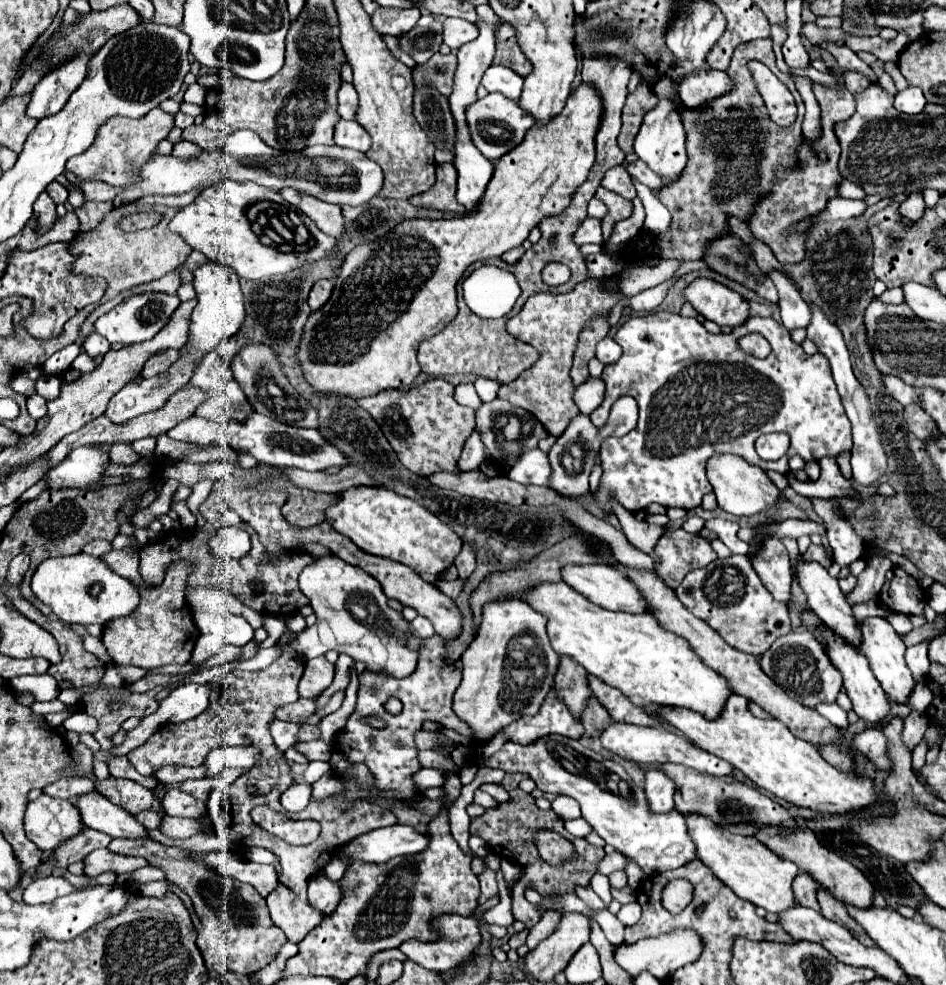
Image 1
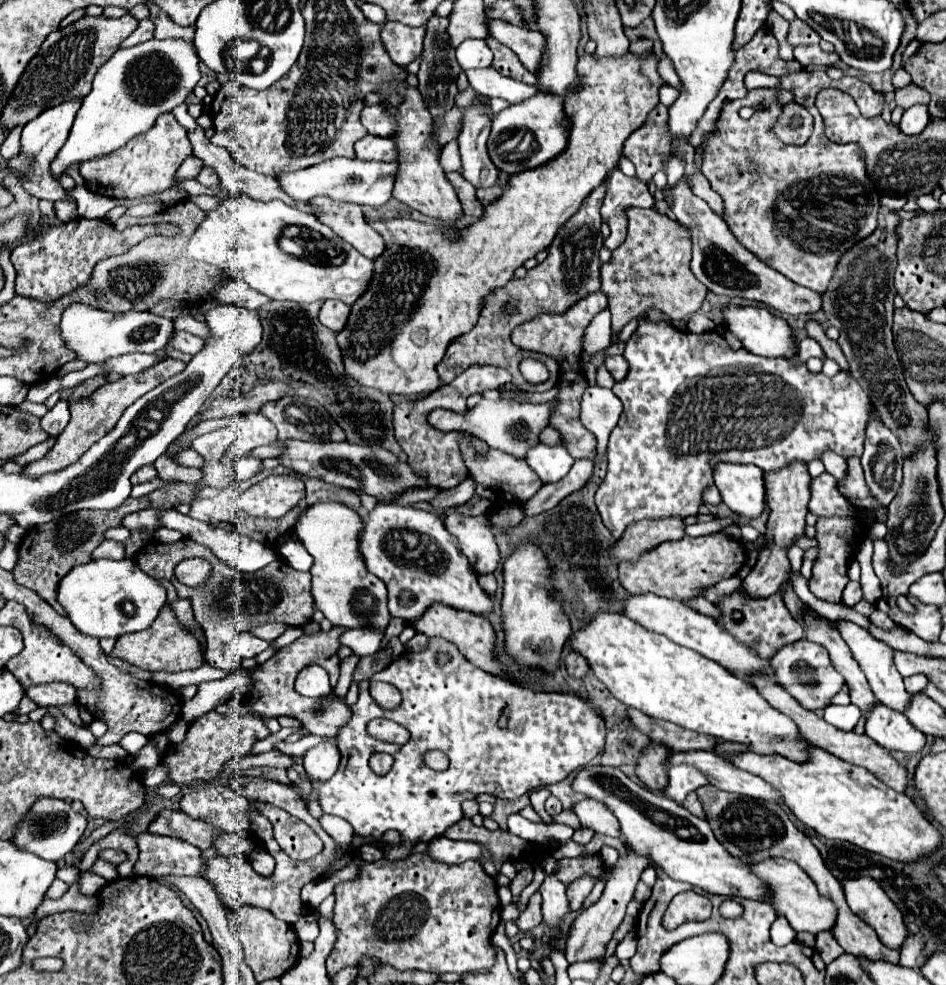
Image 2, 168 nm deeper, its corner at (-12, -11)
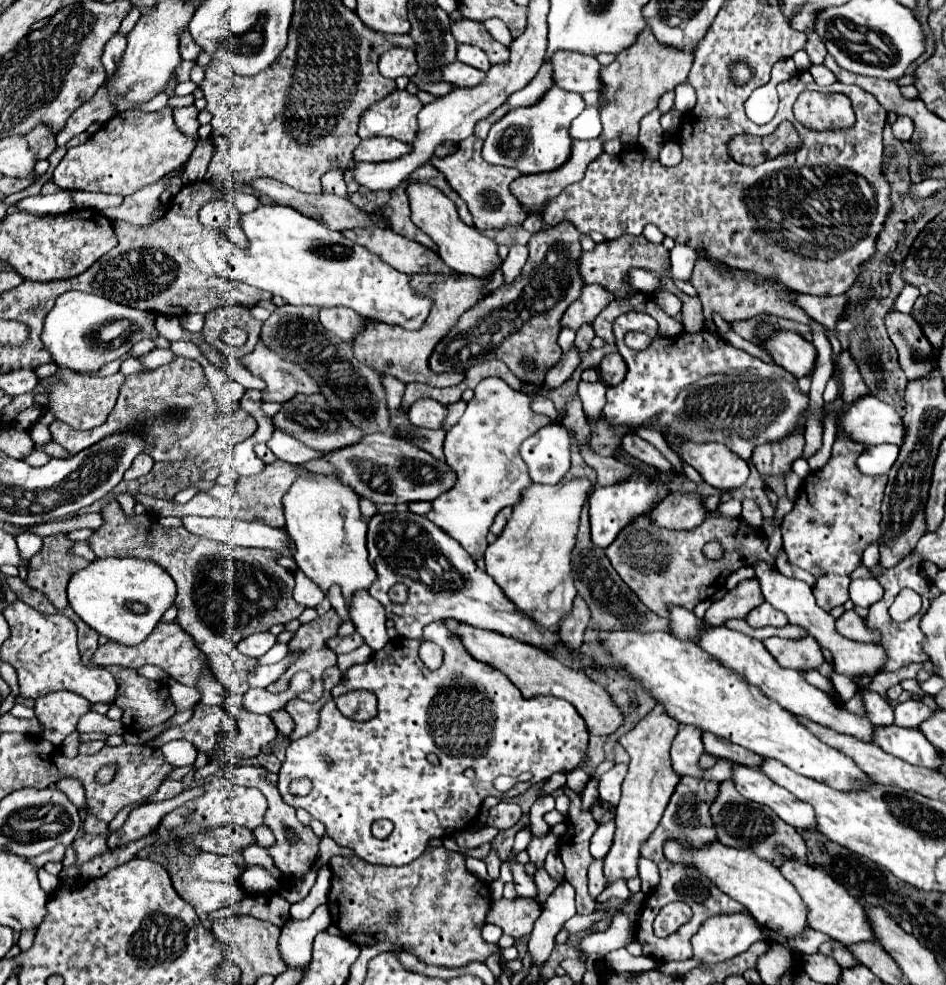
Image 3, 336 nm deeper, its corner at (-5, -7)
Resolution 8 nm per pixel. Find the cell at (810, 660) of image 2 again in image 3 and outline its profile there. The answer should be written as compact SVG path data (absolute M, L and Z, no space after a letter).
M769 637L763 641L763 645L777 659L777 663L781 667L795 669L799 673L817 669L825 661L819 643L813 637L805 637L805 639L797 639L797 641Z

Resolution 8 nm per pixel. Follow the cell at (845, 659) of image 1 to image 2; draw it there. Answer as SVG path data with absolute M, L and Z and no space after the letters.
M874 703L866 717L866 735L878 745L894 751L916 753L924 747L926 737L912 727L912 723L898 711L892 711L884 703Z

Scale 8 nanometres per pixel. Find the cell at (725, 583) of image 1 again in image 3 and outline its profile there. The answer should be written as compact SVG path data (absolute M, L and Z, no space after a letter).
M763 603L759 607L755 607L747 619L745 619L751 627L785 627L789 621L787 621L787 615L783 615L781 611L775 611L769 603Z

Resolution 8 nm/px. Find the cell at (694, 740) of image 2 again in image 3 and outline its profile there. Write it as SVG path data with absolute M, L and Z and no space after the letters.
M703 733L703 745L709 755L727 759L727 761L733 761L733 763L739 763L745 767L759 767L759 763L763 763L763 757L759 757L727 739L719 739L717 735L711 735L711 733Z

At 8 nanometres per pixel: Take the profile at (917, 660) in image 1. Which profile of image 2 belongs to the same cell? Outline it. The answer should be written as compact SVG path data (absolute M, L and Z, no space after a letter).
M912 675L912 677L906 677L906 679L904 679L906 689L908 689L908 691L912 691L912 693L922 691L928 683L930 683L930 681L928 681L924 675Z

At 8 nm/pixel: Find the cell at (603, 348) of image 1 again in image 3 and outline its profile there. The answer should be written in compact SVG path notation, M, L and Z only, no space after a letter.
M609 353L603 357L601 361L601 379L605 383L613 383L613 385L619 385L627 375L627 369L625 369L625 363L623 363L623 357L619 353Z

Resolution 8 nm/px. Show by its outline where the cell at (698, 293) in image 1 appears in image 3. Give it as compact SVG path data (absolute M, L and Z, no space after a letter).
M761 325L759 335L765 339L767 351L779 367L797 375L797 379L811 375L815 369L815 347L793 331L775 331L769 325Z

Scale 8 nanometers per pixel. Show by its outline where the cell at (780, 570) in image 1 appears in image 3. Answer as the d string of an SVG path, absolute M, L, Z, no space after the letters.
M865 691L865 711L867 711L867 717L879 727L893 725L893 721L895 721L893 709L883 701L881 695L877 695L873 691Z

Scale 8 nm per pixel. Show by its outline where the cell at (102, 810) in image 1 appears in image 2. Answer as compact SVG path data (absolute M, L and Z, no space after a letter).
M154 833L134 835L140 857L134 865L136 875L198 875L202 869L202 853L198 847L182 839L170 839Z

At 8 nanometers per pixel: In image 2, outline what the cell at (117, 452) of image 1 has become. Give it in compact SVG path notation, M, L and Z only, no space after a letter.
M162 455L156 463L154 463L158 477L164 481L186 481L186 483L198 483L202 479L202 469L194 469L194 467L180 467L178 463L174 463L168 455Z

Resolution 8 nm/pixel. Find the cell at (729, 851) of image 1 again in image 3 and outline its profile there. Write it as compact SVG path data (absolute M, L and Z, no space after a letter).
M789 859L779 867L779 871L783 873L783 877L789 883L793 883L793 887L801 895L803 903L809 907L809 927L811 929L829 935L833 941L839 941L845 947L863 943L863 941L877 941L863 903L859 903L843 885L835 883L835 879L831 879L831 875L807 865L803 859Z

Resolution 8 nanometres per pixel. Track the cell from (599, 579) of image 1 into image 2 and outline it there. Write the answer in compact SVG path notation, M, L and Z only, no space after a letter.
M626 593L626 597L622 599L622 615L626 615L628 619L636 621L638 625L642 625L644 629L648 629L652 633L662 633L670 641L690 647L690 649L706 655L708 659L714 659L716 663L720 663L722 667L726 667L730 673L734 673L738 677L746 677L754 671L766 671L768 675L772 675L770 661L758 659L758 655L754 651L750 651L746 645L738 643L734 637L724 633L712 617L700 615L676 599L658 597L654 593L638 593L638 595Z

